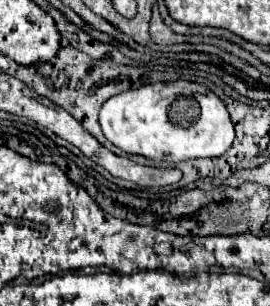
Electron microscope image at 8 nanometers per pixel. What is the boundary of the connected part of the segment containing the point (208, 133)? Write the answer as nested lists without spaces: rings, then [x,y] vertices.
[[[176,80],[170,84],[156,82],[156,84],[148,84],[148,86],[112,96],[110,100],[104,102],[100,110],[100,126],[104,136],[120,150],[128,154],[142,154],[156,162],[180,162],[180,160],[192,160],[192,158],[220,156],[232,146],[232,140],[234,140],[234,124],[230,120],[230,114],[224,102],[210,88],[196,82],[188,82],[188,80]]]

